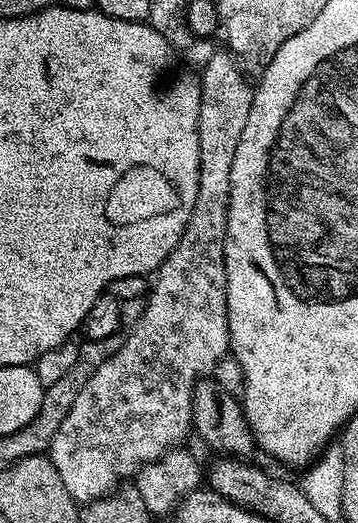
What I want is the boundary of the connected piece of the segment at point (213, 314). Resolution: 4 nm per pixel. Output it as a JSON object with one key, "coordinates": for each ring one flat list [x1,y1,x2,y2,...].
{"coordinates":[[226,48,215,49,201,67,200,176,192,216,188,216,184,236,180,236,176,248,153,275,144,312,129,327,130,335,127,333,123,337,120,352,96,368,96,376,84,384,84,392,80,392,76,404,72,404,72,412,64,416,64,424,60,424,56,440,50,445,48,456,52,464,56,464,56,472,60,472,60,480,64,480,68,492,79,504,115,493,120,484,133,479,147,462,156,462,169,450,181,447,194,424,194,386,199,380,213,375,218,361,227,357,230,333,226,299,226,233,232,192,232,160,236,160,236,148,240,145,244,124,248,124,248,112,252,112,254,99,251,83,246,83,245,76,237,57]]}

